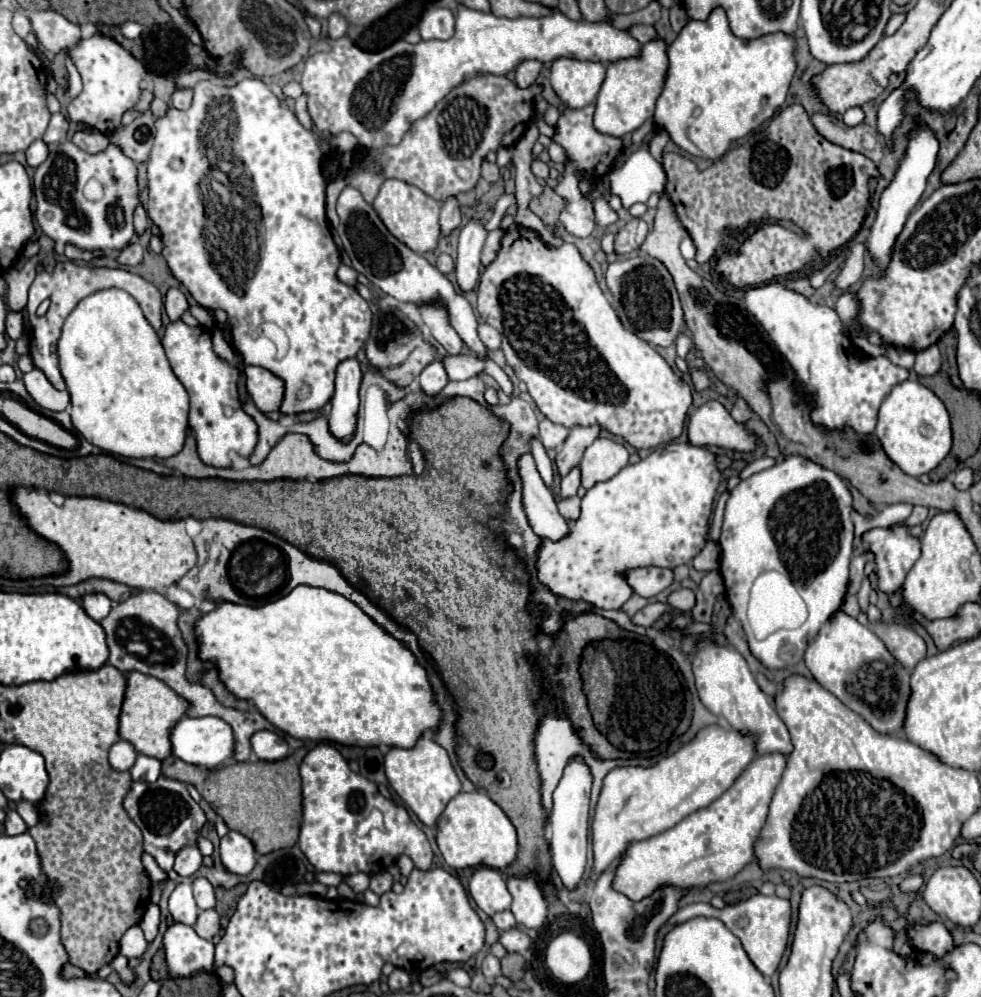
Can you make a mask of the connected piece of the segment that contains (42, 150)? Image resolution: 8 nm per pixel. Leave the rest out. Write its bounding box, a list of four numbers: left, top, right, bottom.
[26,140,48,166]

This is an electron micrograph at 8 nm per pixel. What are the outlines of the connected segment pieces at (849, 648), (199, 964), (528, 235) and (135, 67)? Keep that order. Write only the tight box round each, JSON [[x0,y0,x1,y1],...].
[[804,610,910,734],[164,922,214,978],[478,228,692,450],[68,34,146,134]]

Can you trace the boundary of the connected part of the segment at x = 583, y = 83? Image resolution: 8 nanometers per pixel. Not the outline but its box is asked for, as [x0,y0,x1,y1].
[550,58,606,108]

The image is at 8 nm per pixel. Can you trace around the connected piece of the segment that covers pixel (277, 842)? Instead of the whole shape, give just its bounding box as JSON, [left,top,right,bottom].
[162,748,302,854]

